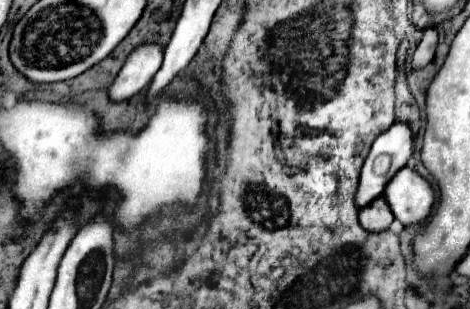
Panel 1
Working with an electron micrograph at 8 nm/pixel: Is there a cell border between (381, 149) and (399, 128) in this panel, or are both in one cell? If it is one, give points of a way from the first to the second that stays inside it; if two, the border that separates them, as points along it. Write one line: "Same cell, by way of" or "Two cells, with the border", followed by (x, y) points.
Same cell, by way of (393, 141)

